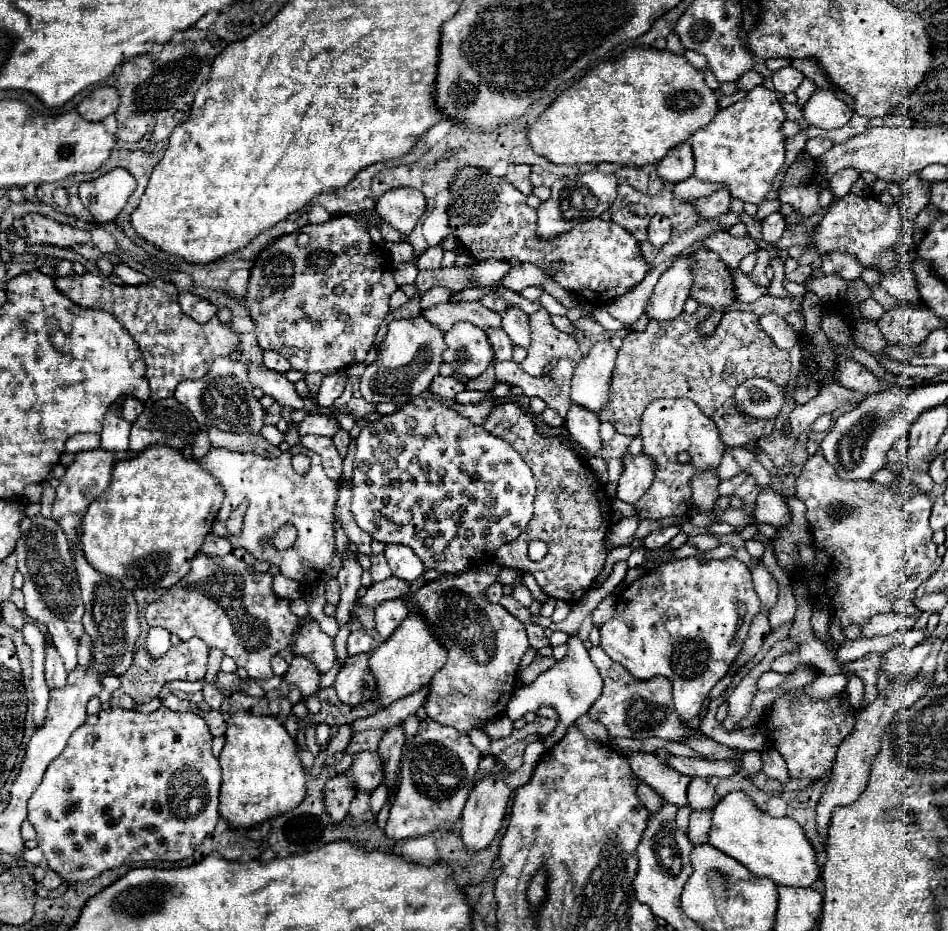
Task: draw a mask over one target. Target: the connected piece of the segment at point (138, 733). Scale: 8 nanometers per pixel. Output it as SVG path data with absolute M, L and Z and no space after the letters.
M112 708L112 710L100 710L98 714L92 714L86 718L86 722L68 738L68 744L64 752L48 766L42 784L36 788L28 802L28 820L36 828L38 836L38 848L44 852L44 858L48 866L62 876L66 884L74 882L86 882L92 878L98 878L106 870L120 868L130 862L138 860L162 860L162 862L178 862L184 858L190 858L194 850L202 844L202 840L214 830L218 822L218 796L220 796L220 764L212 756L212 736L206 726L206 722L194 714L194 712L174 712L168 708L158 708L152 714L132 712L124 708Z

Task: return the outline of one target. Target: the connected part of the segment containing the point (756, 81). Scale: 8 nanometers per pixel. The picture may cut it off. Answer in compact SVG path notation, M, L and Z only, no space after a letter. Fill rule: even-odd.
M748 70L746 74L742 74L740 76L740 80L736 82L738 84L738 88L740 90L744 90L744 92L748 92L748 90L752 90L754 86L760 86L762 84L762 74L758 74L758 72L754 72L754 70Z

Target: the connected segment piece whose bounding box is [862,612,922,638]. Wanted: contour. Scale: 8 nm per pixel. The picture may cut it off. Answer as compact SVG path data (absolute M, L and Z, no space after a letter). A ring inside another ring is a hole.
M888 612L888 614L878 614L876 618L872 618L872 622L868 622L868 626L862 626L862 636L872 638L872 636L882 636L882 634L894 634L898 630L910 630L916 620L920 618L922 612L914 614L914 616L904 616L904 614L896 614L896 612Z

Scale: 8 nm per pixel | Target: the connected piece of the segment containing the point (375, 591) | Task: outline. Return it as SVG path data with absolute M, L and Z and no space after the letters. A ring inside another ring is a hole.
M390 576L388 580L384 582L376 582L372 584L366 594L360 598L360 602L366 602L366 606L370 608L376 608L380 602L384 600L392 600L392 598L402 598L406 592L408 592L410 584L408 582L402 582L394 576Z

